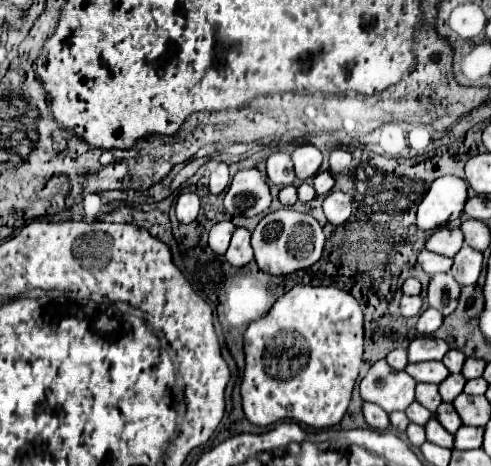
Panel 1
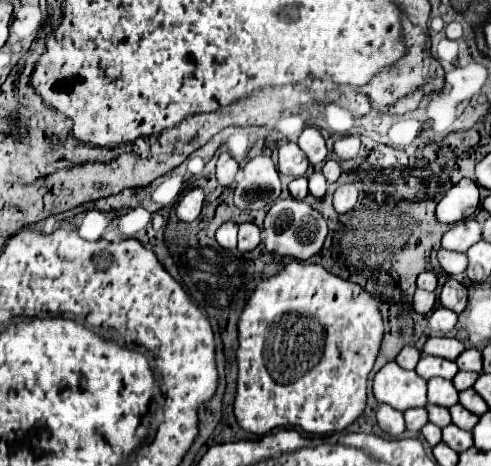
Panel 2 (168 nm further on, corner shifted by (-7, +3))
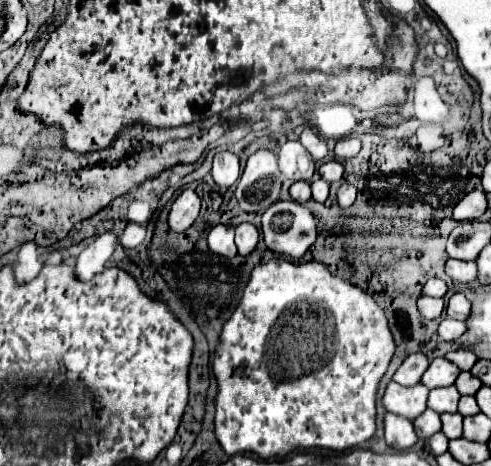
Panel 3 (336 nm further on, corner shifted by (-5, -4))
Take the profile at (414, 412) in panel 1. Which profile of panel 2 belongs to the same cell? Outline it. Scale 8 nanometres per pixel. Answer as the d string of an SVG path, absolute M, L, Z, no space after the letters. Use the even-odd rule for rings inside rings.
M425 405L429 411L429 421L439 425L439 427L447 427L451 423L451 413L447 407L437 407L437 405Z

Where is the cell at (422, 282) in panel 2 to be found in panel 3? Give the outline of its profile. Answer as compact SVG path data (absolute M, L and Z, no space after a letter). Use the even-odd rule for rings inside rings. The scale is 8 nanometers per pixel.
M431 278L423 286L423 294L427 294L427 296L441 298L441 296L445 296L445 292L447 292L447 284L443 280L439 280L439 278Z

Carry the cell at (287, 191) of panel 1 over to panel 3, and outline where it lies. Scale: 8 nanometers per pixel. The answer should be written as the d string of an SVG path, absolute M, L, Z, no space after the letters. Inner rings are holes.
M295 182L291 188L289 188L289 194L295 202L299 204L305 204L307 200L311 200L311 190L309 190L309 182Z

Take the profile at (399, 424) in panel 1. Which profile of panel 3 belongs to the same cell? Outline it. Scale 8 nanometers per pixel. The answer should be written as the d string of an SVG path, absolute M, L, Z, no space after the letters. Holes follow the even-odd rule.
M425 410L421 416L417 416L415 420L413 420L413 424L415 424L415 432L417 432L417 436L419 438L429 438L429 436L433 436L435 432L439 432L441 430L441 420L439 420L439 414L437 412L433 412L433 410Z

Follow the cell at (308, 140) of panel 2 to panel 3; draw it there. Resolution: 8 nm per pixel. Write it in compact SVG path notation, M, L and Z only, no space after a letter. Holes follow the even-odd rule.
M305 128L305 130L301 132L299 142L301 142L301 144L305 146L305 150L313 156L313 160L323 160L323 158L327 156L327 144L325 144L325 140L323 140L319 134L315 134L311 128Z

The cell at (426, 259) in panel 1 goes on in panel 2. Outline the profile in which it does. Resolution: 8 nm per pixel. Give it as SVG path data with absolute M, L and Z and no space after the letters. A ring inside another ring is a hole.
M441 249L437 253L437 259L439 259L443 271L449 273L449 275L461 275L467 269L467 255L465 253L455 253L455 251Z

